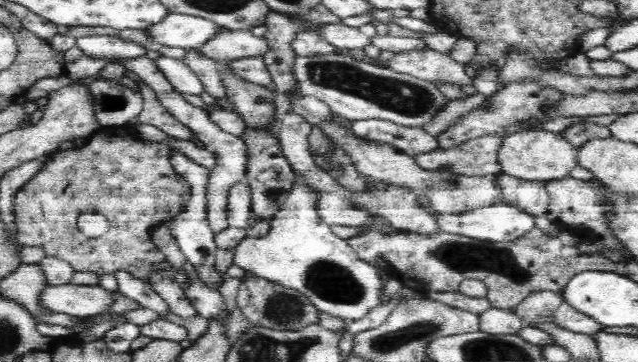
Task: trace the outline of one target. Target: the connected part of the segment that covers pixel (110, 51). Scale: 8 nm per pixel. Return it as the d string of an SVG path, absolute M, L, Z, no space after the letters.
M93 34L79 36L76 45L89 56L143 56L149 50L146 46L123 38L118 34Z

